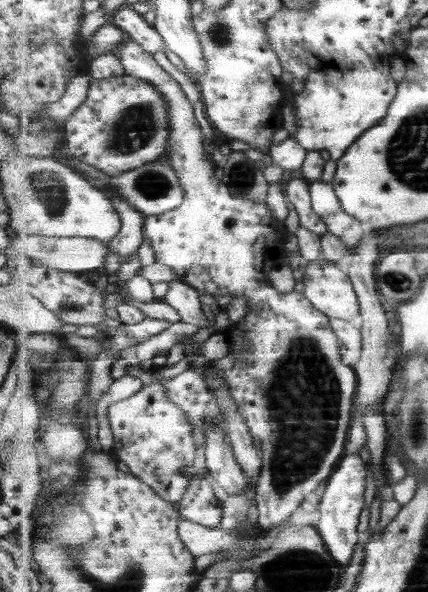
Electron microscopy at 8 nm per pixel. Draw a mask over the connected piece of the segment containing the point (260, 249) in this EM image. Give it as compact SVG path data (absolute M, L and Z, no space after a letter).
M127 39L121 47L122 63L126 67L126 74L132 75L132 77L138 77L150 85L154 85L162 95L164 99L168 101L168 107L170 107L170 131L172 131L172 136L170 136L170 146L168 146L168 155L171 159L171 164L178 171L180 175L180 181L186 191L186 200L182 206L176 208L172 211L167 211L163 214L149 215L146 218L146 229L145 236L150 245L153 247L156 255L156 261L164 264L165 266L172 267L181 279L195 287L202 295L210 294L211 296L217 295L228 295L232 293L235 297L240 297L240 299L246 299L247 301L247 314L245 319L242 320L237 326L234 326L231 330L232 348L230 348L230 356L226 356L222 359L217 359L212 362L212 370L215 370L220 376L225 377L225 381L229 386L229 391L231 397L236 403L238 412L243 416L244 421L248 423L250 427L250 434L252 438L257 441L262 448L261 455L262 459L262 477L258 479L257 482L253 484L253 498L255 499L255 504L259 511L259 524L264 529L264 531L269 531L274 529L276 526L289 525L288 520L292 518L292 514L300 505L302 501L314 493L324 479L329 479L335 470L338 469L339 464L344 459L347 452L347 442L350 437L348 431L352 427L352 413L354 413L354 403L356 403L356 395L359 392L359 373L354 367L345 365L342 362L342 341L339 338L338 333L332 327L331 317L326 315L324 311L320 311L315 304L312 303L311 299L307 298L307 295L303 292L298 292L294 290L293 292L280 292L272 280L270 275L273 271L280 269L283 265L287 265L288 253L286 249L286 237L288 231L283 225L283 221L278 220L274 217L272 209L268 207L266 202L251 201L248 199L234 197L230 189L225 188L224 180L218 179L216 177L216 163L212 163L208 157L206 157L206 138L204 136L204 131L200 128L200 123L196 119L196 109L194 109L194 102L188 99L188 95L184 93L182 85L172 77L158 61L154 58L154 54L149 52L138 43L136 40Z

